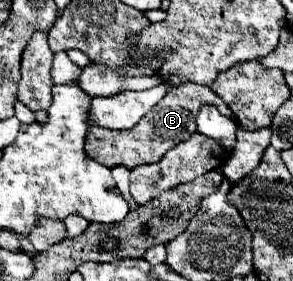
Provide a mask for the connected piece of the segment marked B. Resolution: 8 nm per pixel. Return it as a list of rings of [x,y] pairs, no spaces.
[[[185,82],[181,86],[171,86],[163,100],[131,130],[103,130],[101,126],[93,126],[87,134],[87,154],[105,164],[107,168],[113,166],[127,166],[129,170],[139,164],[151,164],[159,162],[167,150],[171,150],[175,144],[187,140],[191,134],[197,131],[196,118],[199,108],[205,102],[213,102],[225,116],[233,116],[231,110],[215,96],[215,92],[209,86],[201,86],[195,82]]]

